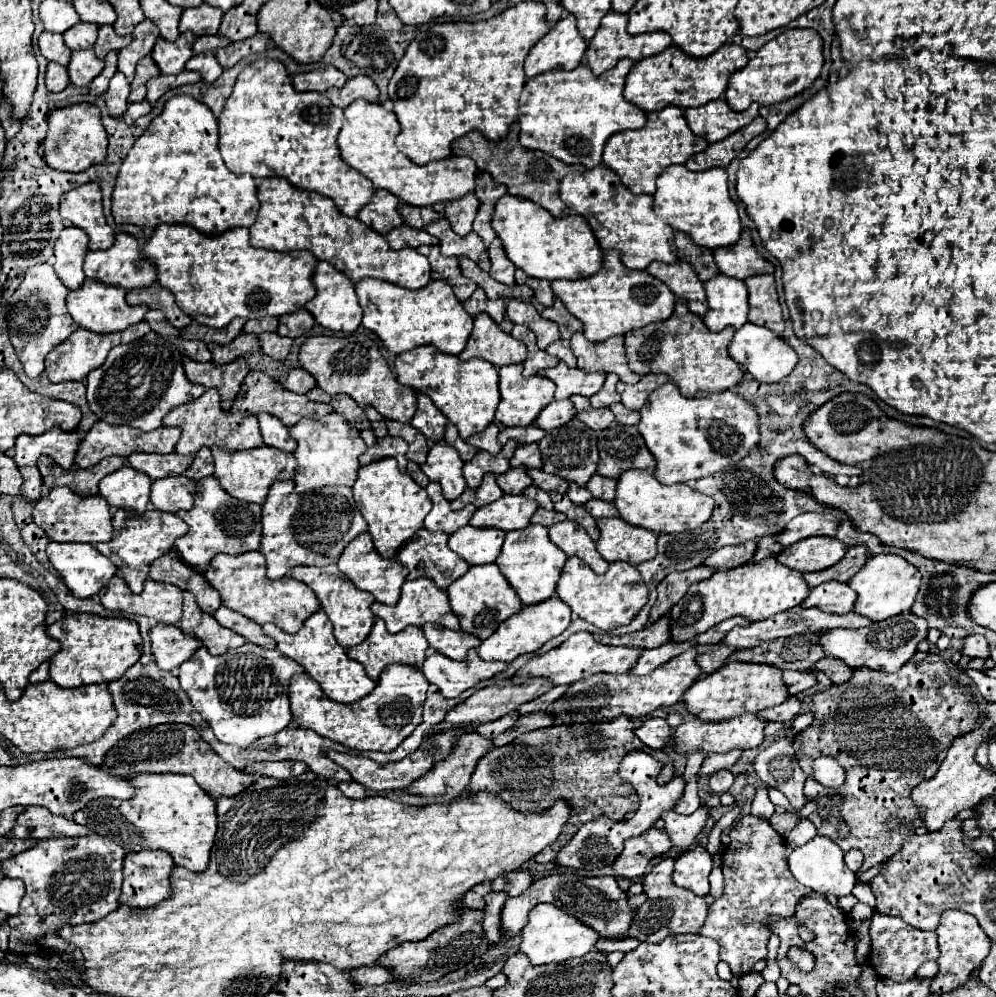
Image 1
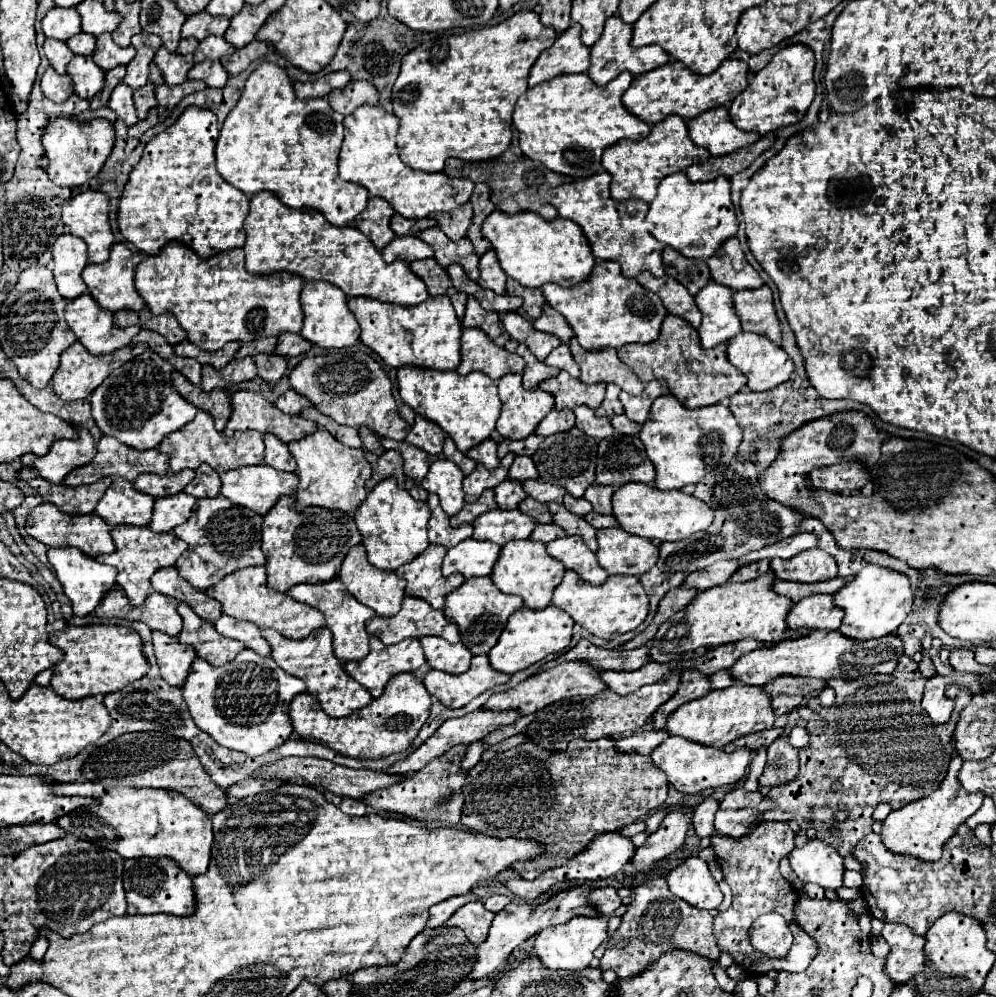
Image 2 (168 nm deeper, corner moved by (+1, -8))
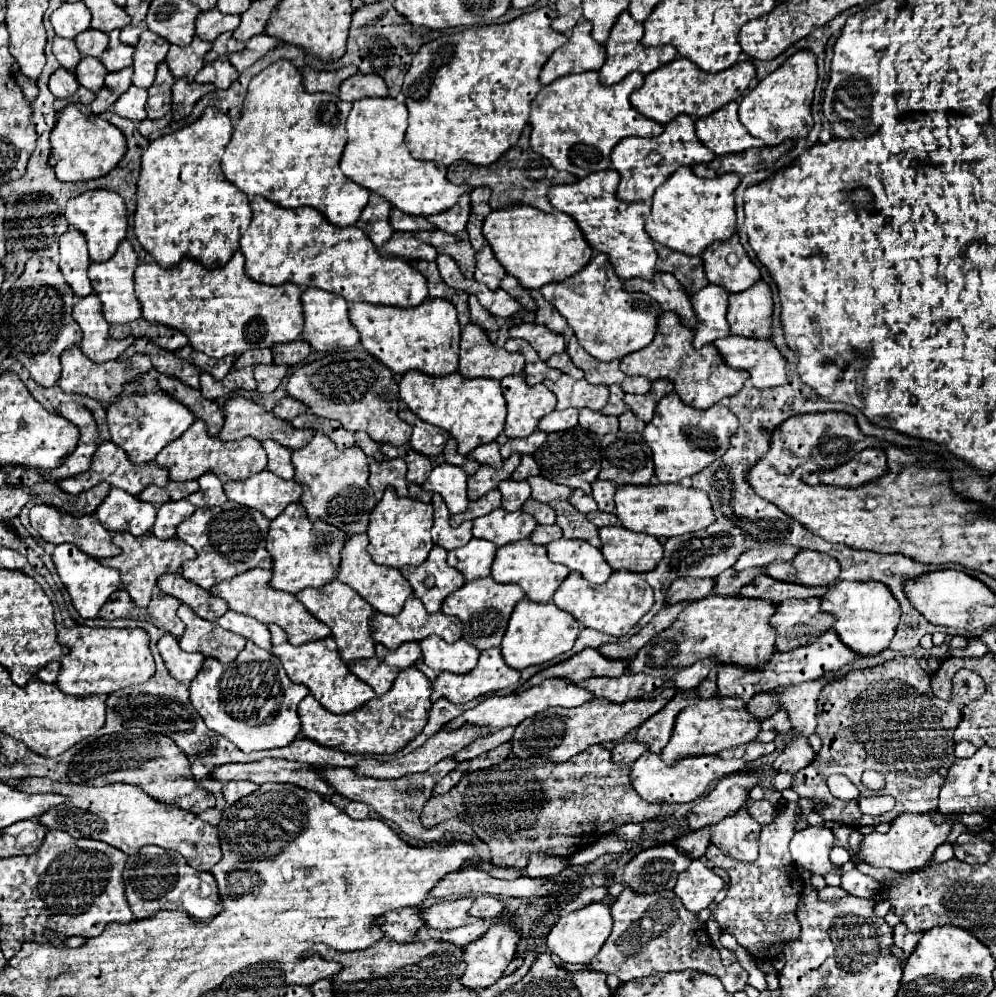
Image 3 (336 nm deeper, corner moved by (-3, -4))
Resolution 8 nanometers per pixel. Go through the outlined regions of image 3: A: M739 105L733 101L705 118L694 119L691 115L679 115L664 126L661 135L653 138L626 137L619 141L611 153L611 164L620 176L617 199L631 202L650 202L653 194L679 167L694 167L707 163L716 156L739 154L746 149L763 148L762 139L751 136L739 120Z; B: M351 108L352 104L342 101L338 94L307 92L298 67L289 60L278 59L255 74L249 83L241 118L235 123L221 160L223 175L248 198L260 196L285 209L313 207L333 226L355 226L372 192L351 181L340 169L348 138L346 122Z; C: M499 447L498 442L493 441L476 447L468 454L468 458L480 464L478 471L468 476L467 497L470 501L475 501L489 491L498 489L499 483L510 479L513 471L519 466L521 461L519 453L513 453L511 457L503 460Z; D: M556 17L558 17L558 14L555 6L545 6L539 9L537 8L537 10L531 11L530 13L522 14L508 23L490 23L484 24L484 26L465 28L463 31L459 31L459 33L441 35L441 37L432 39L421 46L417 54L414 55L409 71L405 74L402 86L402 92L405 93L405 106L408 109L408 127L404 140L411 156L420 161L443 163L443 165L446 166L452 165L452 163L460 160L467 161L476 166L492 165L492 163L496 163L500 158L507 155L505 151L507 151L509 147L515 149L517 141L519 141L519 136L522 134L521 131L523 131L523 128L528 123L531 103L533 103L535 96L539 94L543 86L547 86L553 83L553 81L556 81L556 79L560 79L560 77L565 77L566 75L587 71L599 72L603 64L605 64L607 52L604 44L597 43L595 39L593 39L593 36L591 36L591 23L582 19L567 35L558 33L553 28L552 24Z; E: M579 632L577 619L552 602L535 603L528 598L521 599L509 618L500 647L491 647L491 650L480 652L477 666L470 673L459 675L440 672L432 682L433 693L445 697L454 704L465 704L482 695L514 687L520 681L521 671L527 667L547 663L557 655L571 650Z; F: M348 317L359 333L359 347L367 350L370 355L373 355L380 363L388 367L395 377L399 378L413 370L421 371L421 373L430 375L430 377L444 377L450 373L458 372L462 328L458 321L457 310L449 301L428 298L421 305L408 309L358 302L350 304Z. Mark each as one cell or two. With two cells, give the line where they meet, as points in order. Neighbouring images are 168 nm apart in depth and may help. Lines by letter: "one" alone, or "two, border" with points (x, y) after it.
A: two, border (695, 119), (694, 129), (696, 137), (716, 155)
B: one
C: two, border (504, 460), (498, 468), (486, 464), (480, 465)
D: two, border (568, 35), (566, 41), (548, 57), (539, 71), (539, 79), (544, 85)
E: two, border (500, 647), (502, 659), (509, 666), (514, 667), (520, 672)
F: one

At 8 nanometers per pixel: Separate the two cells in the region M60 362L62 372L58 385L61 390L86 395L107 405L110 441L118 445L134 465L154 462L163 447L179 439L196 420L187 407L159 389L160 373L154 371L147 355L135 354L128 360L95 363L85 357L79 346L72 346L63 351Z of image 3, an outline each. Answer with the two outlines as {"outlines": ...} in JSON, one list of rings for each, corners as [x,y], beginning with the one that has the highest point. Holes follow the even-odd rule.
{"outlines":[[[[72,346],[72,348],[67,348],[66,351],[63,351],[60,362],[62,372],[58,380],[58,385],[64,393],[86,395],[106,405],[118,401],[118,398],[124,392],[124,386],[130,380],[147,375],[153,368],[150,357],[144,354],[132,355],[128,360],[113,360],[105,363],[91,362],[80,351],[79,346]]],[[[152,368],[147,375],[130,380],[124,386],[124,392],[118,401],[107,405],[106,420],[110,441],[118,445],[134,465],[154,462],[155,456],[163,447],[179,439],[196,420],[195,415],[192,415],[187,407],[159,389],[159,375],[160,373]]]]}

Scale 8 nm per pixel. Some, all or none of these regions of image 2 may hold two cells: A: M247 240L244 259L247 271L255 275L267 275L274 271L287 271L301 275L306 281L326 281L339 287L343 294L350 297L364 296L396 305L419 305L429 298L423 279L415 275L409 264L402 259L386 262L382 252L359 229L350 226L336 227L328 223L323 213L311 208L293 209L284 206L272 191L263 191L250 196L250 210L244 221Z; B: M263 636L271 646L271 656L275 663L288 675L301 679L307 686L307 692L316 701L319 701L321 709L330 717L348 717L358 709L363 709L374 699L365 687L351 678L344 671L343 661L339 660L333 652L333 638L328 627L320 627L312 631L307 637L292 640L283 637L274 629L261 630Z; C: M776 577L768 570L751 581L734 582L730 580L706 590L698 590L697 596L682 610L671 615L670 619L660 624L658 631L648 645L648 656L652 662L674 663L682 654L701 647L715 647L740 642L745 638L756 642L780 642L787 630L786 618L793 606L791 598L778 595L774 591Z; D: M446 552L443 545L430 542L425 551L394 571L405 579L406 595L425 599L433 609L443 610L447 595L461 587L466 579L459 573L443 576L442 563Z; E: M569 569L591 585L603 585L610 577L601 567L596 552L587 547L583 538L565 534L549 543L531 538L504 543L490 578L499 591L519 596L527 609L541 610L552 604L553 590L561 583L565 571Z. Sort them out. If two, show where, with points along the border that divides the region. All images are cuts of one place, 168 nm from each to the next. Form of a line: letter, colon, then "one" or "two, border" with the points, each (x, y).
A: one
B: one
C: one
D: one
E: two, border (546, 543), (546, 552), (556, 558), (566, 569)

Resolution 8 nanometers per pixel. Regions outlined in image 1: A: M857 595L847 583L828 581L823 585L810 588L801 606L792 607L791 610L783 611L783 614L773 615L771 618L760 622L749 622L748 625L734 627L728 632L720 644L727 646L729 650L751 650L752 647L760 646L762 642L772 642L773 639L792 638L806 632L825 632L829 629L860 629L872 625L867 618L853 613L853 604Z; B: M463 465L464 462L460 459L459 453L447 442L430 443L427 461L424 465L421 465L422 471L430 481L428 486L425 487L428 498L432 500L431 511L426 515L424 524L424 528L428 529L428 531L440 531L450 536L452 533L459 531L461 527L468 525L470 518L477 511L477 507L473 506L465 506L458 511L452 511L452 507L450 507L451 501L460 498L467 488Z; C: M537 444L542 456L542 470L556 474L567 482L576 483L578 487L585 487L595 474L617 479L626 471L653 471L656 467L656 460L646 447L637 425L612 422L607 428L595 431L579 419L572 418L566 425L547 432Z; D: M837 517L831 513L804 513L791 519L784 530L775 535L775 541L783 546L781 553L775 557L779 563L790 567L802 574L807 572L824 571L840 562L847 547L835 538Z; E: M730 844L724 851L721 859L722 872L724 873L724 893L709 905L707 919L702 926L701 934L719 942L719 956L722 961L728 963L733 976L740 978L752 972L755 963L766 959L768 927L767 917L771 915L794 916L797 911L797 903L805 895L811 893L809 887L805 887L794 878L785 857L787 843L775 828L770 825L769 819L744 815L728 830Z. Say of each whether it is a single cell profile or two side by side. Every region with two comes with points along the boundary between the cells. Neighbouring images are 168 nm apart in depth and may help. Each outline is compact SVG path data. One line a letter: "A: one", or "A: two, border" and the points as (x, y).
A: two, border (800, 606), (815, 607), (828, 613), (852, 611)
B: two, border (430, 482), (435, 482), (440, 487), (441, 494), (450, 502)
C: two, border (596, 431), (598, 452), (597, 473)
D: two, border (834, 537), (815, 535), (800, 539), (783, 547)
E: one

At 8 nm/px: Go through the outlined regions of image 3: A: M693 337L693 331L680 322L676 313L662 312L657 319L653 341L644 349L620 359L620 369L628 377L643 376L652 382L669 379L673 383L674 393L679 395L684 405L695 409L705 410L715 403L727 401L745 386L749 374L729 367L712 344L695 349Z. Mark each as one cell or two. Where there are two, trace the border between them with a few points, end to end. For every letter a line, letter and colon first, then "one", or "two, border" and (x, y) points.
A: one

